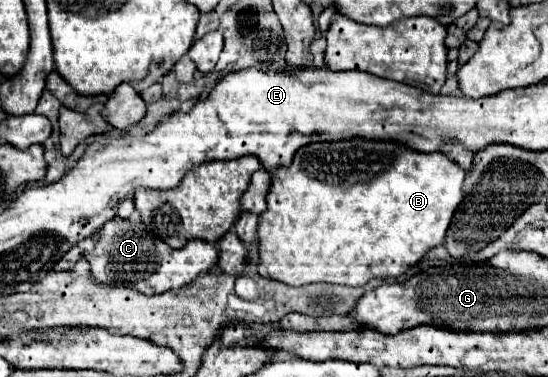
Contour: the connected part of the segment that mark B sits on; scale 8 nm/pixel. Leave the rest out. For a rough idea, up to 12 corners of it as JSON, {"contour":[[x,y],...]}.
{"contour":[[397,140],[301,146],[259,274],[399,278],[445,242],[467,170]]}

